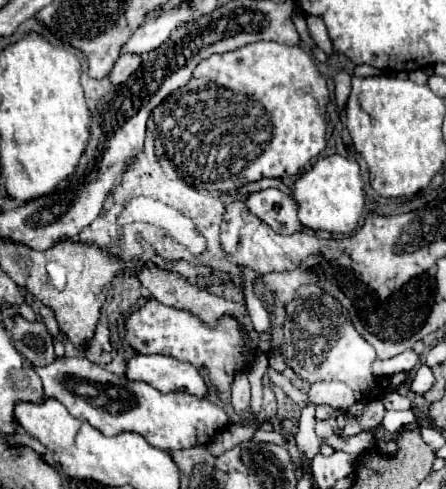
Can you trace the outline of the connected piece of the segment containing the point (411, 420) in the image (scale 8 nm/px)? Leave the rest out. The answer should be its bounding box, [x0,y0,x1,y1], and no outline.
[383,410,417,434]

